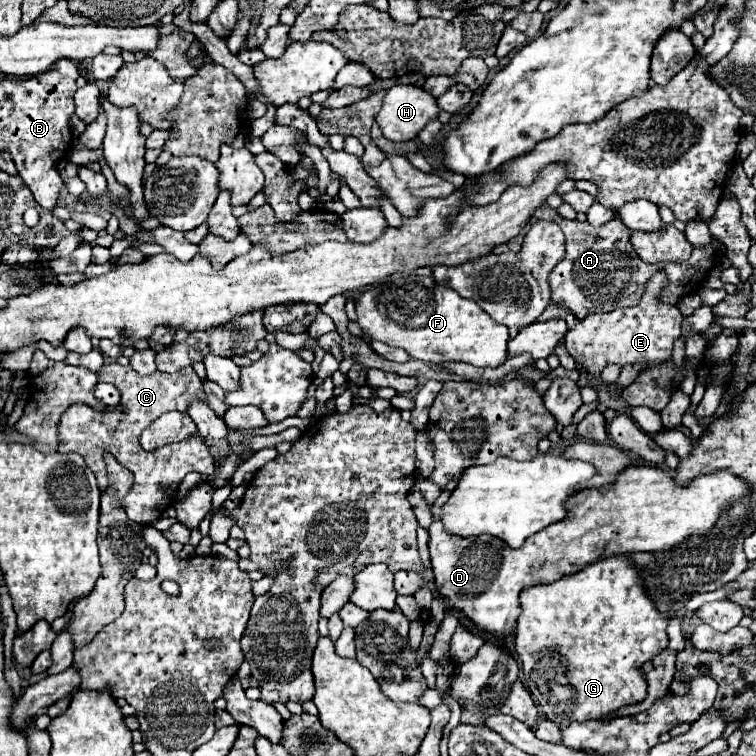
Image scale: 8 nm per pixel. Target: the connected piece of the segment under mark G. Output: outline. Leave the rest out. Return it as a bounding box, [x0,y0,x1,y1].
[515,554,669,726]

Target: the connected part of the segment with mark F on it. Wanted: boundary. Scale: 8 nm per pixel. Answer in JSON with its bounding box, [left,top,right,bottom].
[355,274,507,368]

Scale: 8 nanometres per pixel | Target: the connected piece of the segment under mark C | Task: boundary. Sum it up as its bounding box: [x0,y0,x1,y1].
[59,362,211,524]

